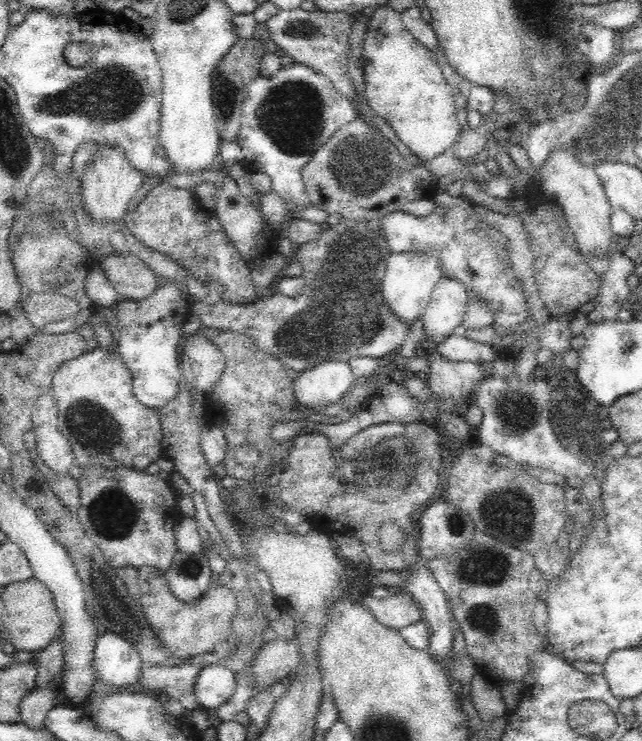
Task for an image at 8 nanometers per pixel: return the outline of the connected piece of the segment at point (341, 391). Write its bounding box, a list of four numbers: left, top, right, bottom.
[293,360,357,410]

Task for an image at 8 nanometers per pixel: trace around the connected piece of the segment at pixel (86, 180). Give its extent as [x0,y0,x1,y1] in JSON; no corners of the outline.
[80,144,145,222]

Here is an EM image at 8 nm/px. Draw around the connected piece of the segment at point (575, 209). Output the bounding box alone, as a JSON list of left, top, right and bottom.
[536,147,615,258]

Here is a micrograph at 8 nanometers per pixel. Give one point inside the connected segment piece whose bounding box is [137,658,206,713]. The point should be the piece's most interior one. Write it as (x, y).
(178, 682)

